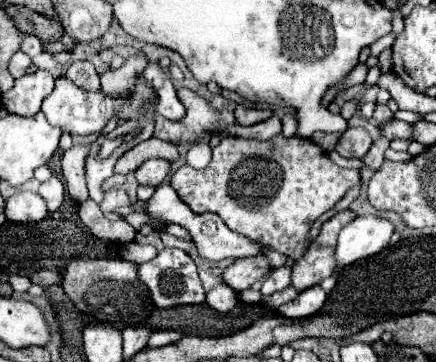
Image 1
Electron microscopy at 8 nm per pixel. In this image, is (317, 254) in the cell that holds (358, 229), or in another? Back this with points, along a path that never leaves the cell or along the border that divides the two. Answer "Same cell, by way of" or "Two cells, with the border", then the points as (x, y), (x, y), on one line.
Two cells, with the border (334, 273), (334, 249), (336, 248), (338, 235), (350, 221), (355, 219), (355, 216)

